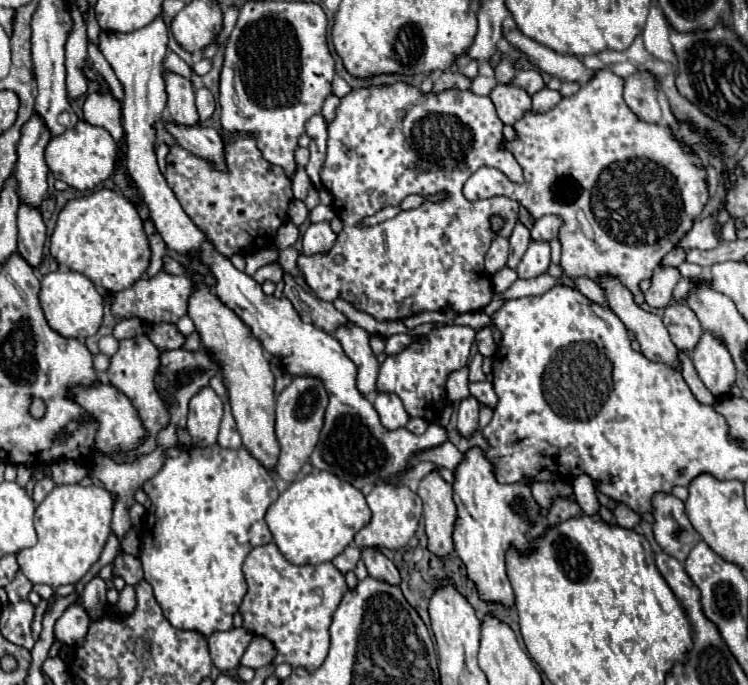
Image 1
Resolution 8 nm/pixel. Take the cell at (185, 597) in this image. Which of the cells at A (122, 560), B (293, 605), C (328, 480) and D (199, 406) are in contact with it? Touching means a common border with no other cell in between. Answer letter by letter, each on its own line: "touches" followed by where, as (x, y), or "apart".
A: touches (142, 567)
B: touches (243, 573)
C: touches (266, 512)
D: touches (203, 447)

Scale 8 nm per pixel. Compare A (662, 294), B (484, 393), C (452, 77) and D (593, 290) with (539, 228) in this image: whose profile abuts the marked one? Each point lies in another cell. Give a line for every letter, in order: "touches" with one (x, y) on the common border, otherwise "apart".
A: apart
B: apart
C: apart
D: apart

